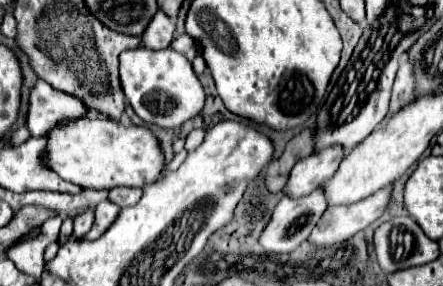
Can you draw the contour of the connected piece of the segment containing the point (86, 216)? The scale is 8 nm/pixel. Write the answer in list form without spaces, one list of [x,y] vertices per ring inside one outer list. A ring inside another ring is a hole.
[[[86,209],[84,213],[76,215],[74,217],[74,237],[80,239],[82,235],[86,235],[90,231],[92,223],[94,223],[94,209]]]

